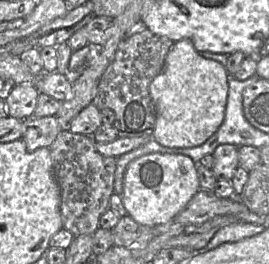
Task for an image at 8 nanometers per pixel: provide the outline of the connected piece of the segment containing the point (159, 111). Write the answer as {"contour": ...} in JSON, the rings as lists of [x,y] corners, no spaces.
{"contour":[[[188,39],[174,42],[161,72],[150,84],[156,107],[152,139],[170,148],[192,148],[205,143],[222,125],[229,90],[229,74],[222,64],[201,56]]]}

